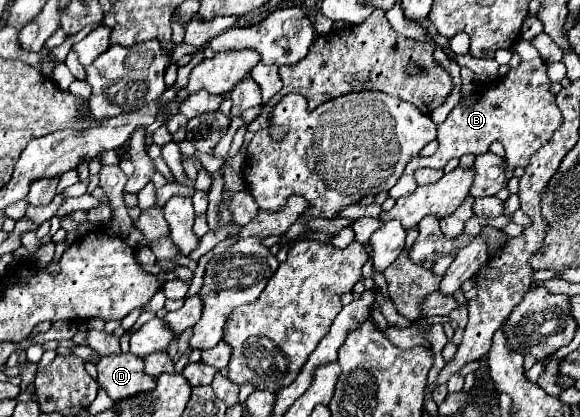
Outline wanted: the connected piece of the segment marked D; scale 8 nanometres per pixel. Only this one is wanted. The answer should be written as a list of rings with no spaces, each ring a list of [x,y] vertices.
[[[132,353],[102,357],[96,365],[98,383],[114,401],[152,391],[156,387],[156,379],[146,375],[142,367],[144,361]]]

